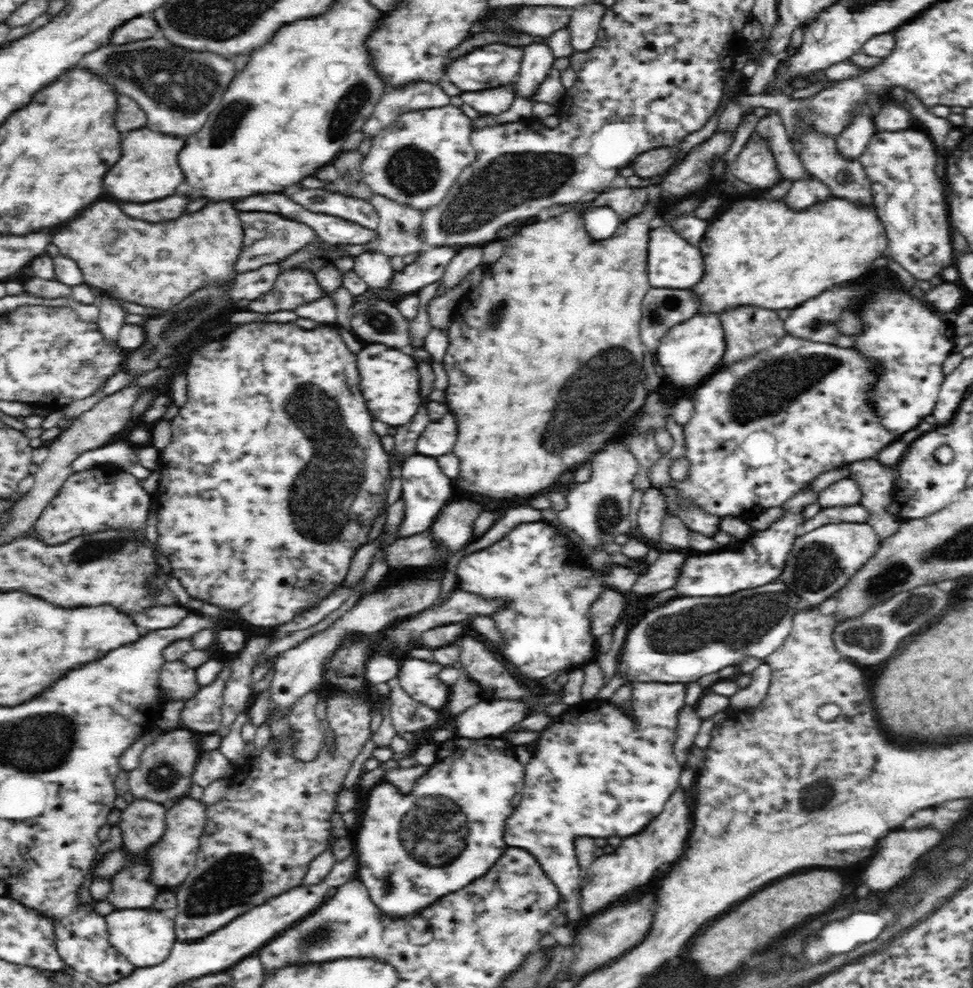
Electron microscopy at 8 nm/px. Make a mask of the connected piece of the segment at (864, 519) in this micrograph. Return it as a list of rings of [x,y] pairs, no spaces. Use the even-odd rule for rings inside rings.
[[[860,500],[840,506],[824,506],[812,518],[798,522],[797,534],[804,534],[828,522],[868,523],[872,517],[873,511]]]

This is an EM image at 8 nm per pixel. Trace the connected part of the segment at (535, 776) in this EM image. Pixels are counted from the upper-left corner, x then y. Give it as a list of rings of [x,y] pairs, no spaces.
[[[639,682],[633,686],[632,702],[634,705],[634,718],[638,718],[638,722],[632,722],[630,718],[622,716],[616,708],[608,706],[606,704],[598,704],[598,702],[580,702],[576,708],[572,706],[568,712],[556,716],[552,720],[552,724],[542,732],[542,738],[538,740],[538,750],[534,754],[534,760],[526,766],[526,788],[524,788],[524,798],[522,798],[522,804],[518,806],[518,810],[514,812],[514,816],[510,816],[506,820],[506,844],[508,846],[516,846],[516,848],[524,848],[528,850],[534,858],[539,862],[542,870],[546,873],[546,876],[550,878],[550,881],[554,883],[554,886],[558,893],[559,900],[557,901],[556,908],[558,914],[564,914],[566,916],[566,922],[564,922],[564,930],[570,934],[571,938],[576,936],[576,930],[578,930],[580,920],[582,920],[582,909],[580,899],[580,882],[584,878],[584,870],[578,868],[578,860],[576,860],[576,840],[578,838],[584,838],[584,836],[590,836],[590,838],[610,838],[610,836],[622,836],[622,838],[628,838],[634,836],[634,834],[640,834],[664,808],[666,800],[680,788],[680,774],[683,770],[678,768],[678,761],[674,754],[674,744],[677,739],[676,729],[678,728],[678,712],[680,712],[680,706],[685,705],[685,684],[682,682]]]

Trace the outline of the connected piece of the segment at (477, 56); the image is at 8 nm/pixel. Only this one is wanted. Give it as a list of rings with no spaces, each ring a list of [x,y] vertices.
[[[492,43],[475,48],[470,54],[458,57],[448,72],[448,78],[452,84],[456,84],[463,92],[480,92],[481,90],[492,90],[501,86],[512,85],[517,74],[522,68],[525,55],[525,47],[510,46],[501,43]]]

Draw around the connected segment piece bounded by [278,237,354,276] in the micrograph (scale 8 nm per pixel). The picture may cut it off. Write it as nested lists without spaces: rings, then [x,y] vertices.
[[[316,237],[296,254],[287,256],[278,262],[278,274],[281,275],[300,269],[315,276],[316,272],[322,270],[324,266],[335,265],[340,258],[346,258],[346,256],[354,258],[353,254],[350,254],[350,246],[352,245],[344,243],[338,245],[326,244],[326,242]]]

